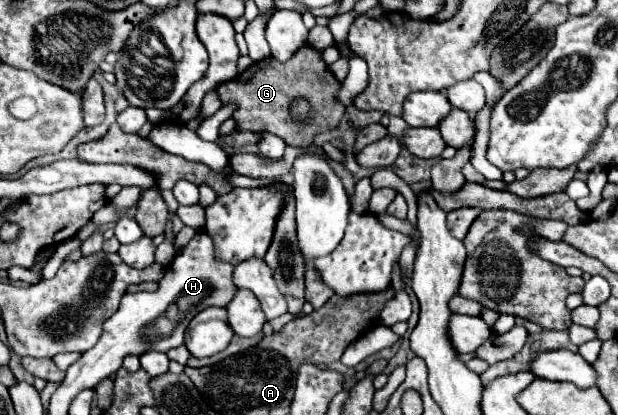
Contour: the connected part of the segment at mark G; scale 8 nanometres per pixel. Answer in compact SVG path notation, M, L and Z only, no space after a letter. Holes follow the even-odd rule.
M305 45L285 63L271 61L271 57L253 63L235 79L221 83L219 97L223 103L235 101L239 105L239 109L233 113L233 119L237 121L237 131L267 131L281 137L287 145L307 147L313 143L313 137L317 133L335 129L339 125L345 113L345 107L333 99L339 87L341 83L329 71L321 53ZM295 99L307 99L311 105L311 113L305 123L295 121L289 115L289 107Z

